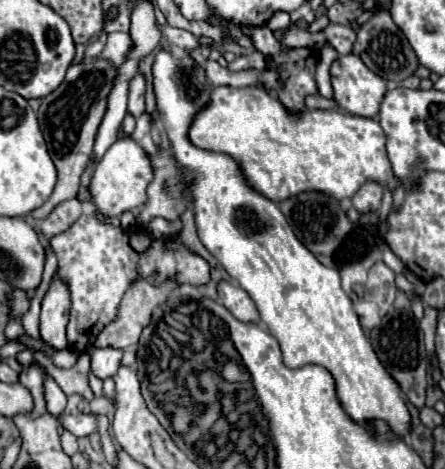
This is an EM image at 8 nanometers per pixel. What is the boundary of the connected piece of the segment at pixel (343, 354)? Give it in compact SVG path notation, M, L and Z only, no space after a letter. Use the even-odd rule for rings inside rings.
M170 52L156 56L154 92L166 136L174 148L174 158L190 182L198 236L208 252L238 280L254 300L262 324L278 340L284 364L300 368L306 364L324 366L336 384L336 394L346 414L372 430L372 422L382 420L394 436L410 432L410 412L396 380L380 366L370 340L366 338L350 298L340 286L336 268L328 268L294 236L280 208L256 194L244 182L238 162L230 156L200 150L190 144L186 132L198 110L208 104L210 86L204 82L204 68L190 56L178 60Z

